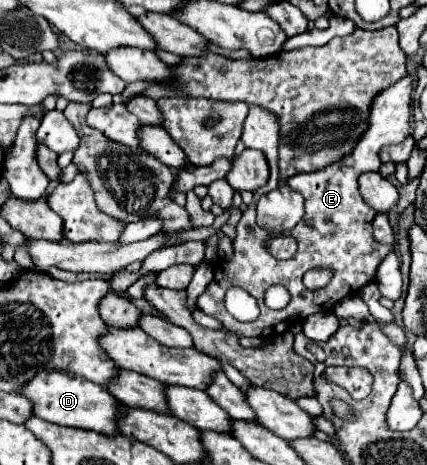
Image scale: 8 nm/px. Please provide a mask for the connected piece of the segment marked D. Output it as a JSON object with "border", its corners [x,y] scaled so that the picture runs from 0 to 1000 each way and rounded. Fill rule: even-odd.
{"border":[[[89,798],[84,811],[75,811],[56,832],[47,832],[47,849],[66,854],[80,892],[94,901],[108,901],[131,914],[159,914],[159,918],[187,918],[187,923],[215,923],[244,935],[276,931],[272,923],[272,892],[276,892],[276,862],[244,837],[239,828],[225,828],[215,819],[169,811],[150,798]]]}

